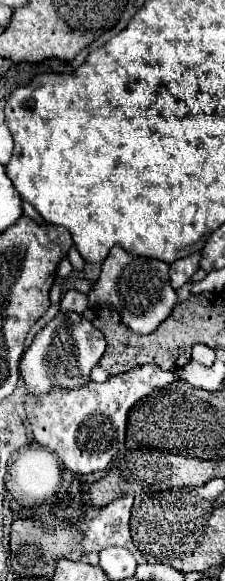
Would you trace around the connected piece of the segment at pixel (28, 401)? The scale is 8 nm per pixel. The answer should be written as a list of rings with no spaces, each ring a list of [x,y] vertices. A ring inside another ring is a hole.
[[[142,365],[130,373],[110,375],[104,383],[90,381],[86,387],[78,389],[54,387],[54,391],[48,391],[46,395],[26,395],[24,407],[36,443],[54,451],[70,471],[94,473],[104,469],[126,443],[126,421],[130,419],[130,411],[134,411],[134,403],[162,387],[170,387],[176,379],[180,377],[174,371],[162,371],[156,365]]]

